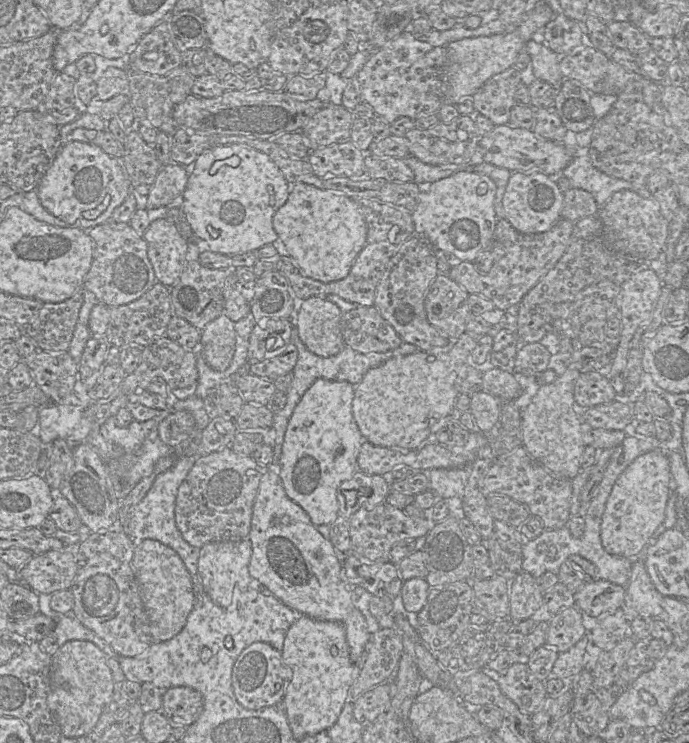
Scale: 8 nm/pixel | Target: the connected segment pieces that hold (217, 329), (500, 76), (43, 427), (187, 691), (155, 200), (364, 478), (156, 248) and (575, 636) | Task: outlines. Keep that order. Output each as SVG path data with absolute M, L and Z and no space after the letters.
M225 313L201 330L199 352L205 362L216 371L226 370L236 350L235 322Z
M512 67L492 76L472 95L475 112L488 118L495 126L507 125L510 110L515 105L515 92L521 85L524 84L521 81L520 71Z
M52 403L39 409L39 437L44 446L52 445L57 438L65 439L70 444L84 442L95 424L84 415L84 409L79 404Z
M172 687L163 692L161 711L173 723L189 727L204 709L201 693L190 687Z
M170 162L161 165L156 179L147 194L145 210L167 206L183 194L188 174L183 165Z
M357 470L353 477L342 482L337 492L340 515L349 519L358 509L371 510L385 502L390 484L382 475L368 475Z
M167 218L150 222L142 238L147 244L147 256L156 282L173 287L187 264L187 239Z
M567 607L555 614L548 623L545 645L564 652L588 635L583 625L583 614L577 607Z

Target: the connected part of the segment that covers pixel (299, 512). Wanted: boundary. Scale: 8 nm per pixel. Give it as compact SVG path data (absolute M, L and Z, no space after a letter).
M270 467L260 481L248 539L252 546L251 577L302 615L342 623L351 658L360 665L371 635L364 615L352 601L335 548L316 529L309 515L287 496L279 473Z

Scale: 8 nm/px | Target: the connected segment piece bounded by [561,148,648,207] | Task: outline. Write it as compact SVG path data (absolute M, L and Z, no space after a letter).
M588 148L574 151L569 164L561 171L571 187L588 191L599 207L603 206L613 193L627 189L637 193L638 188L648 191L645 185L611 177L597 169L588 154Z

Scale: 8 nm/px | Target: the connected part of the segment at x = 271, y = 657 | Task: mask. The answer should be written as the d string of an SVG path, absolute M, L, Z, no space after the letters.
M255 642L245 648L232 670L232 687L238 703L248 710L262 710L274 706L284 698L289 682L289 669L281 652L265 642Z

